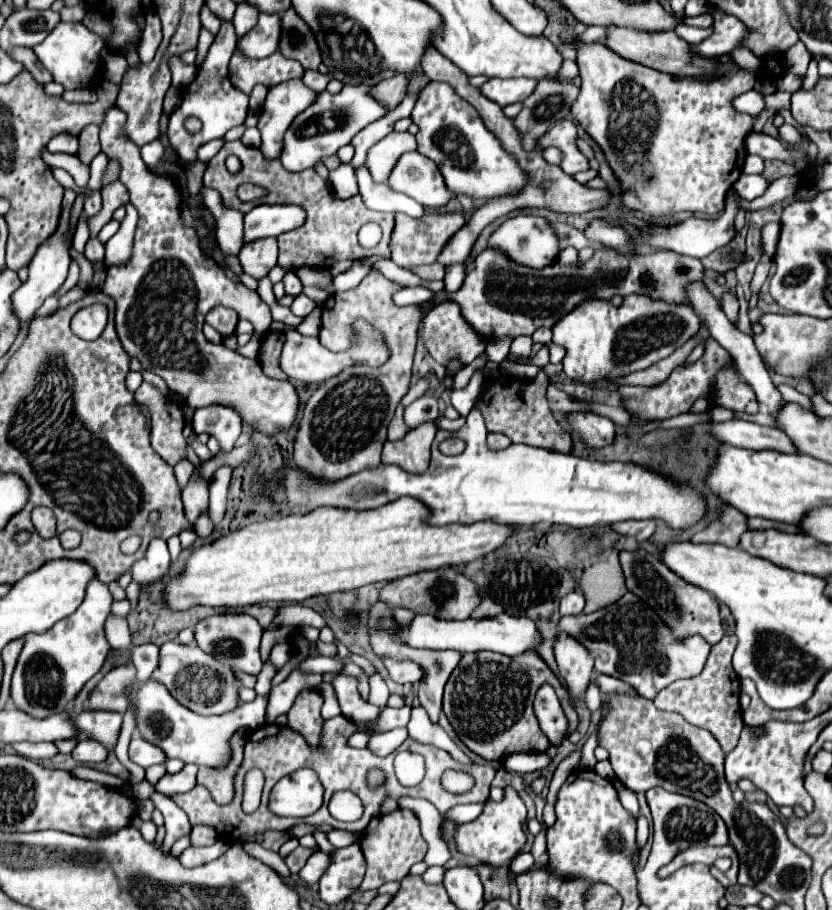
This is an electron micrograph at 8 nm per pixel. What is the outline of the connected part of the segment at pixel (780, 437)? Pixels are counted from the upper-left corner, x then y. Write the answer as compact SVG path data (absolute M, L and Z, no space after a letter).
M729 420L721 424L713 424L711 432L737 448L749 448L749 450L775 450L783 454L797 454L799 450L793 446L791 438L783 430L761 426L755 422L745 420Z

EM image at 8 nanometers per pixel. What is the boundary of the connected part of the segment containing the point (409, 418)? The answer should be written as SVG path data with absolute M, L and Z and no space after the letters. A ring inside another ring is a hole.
M433 396L417 398L415 402L411 402L405 408L405 414L403 414L409 430L417 428L419 424L423 424L427 420L435 420L437 416L439 416L439 408L437 408L437 398L433 398Z

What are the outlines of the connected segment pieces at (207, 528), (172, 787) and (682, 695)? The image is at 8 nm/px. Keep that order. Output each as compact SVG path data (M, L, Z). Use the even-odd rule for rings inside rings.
M207 512L195 522L195 532L197 532L197 536L199 538L207 538L209 534L211 534L211 530L213 530L213 524L209 522L209 516L207 516Z
M185 766L181 772L177 774L165 774L157 784L155 790L171 796L171 794L181 794L181 792L189 792L195 784L197 784L197 766Z
M723 636L721 642L717 642L711 648L709 660L703 668L703 672L695 678L685 678L685 680L677 680L673 684L669 684L667 688L663 688L655 698L655 706L659 710L673 710L679 712L687 722L709 730L717 742L721 744L723 752L727 754L729 750L733 750L737 746L737 738L743 724L743 716L741 716L741 708L739 708L739 692L741 692L741 680L737 678L733 666L731 666L731 656L733 650L737 646L737 638L735 636Z

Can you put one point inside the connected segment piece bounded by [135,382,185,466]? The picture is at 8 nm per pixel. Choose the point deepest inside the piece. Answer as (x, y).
(167, 420)

